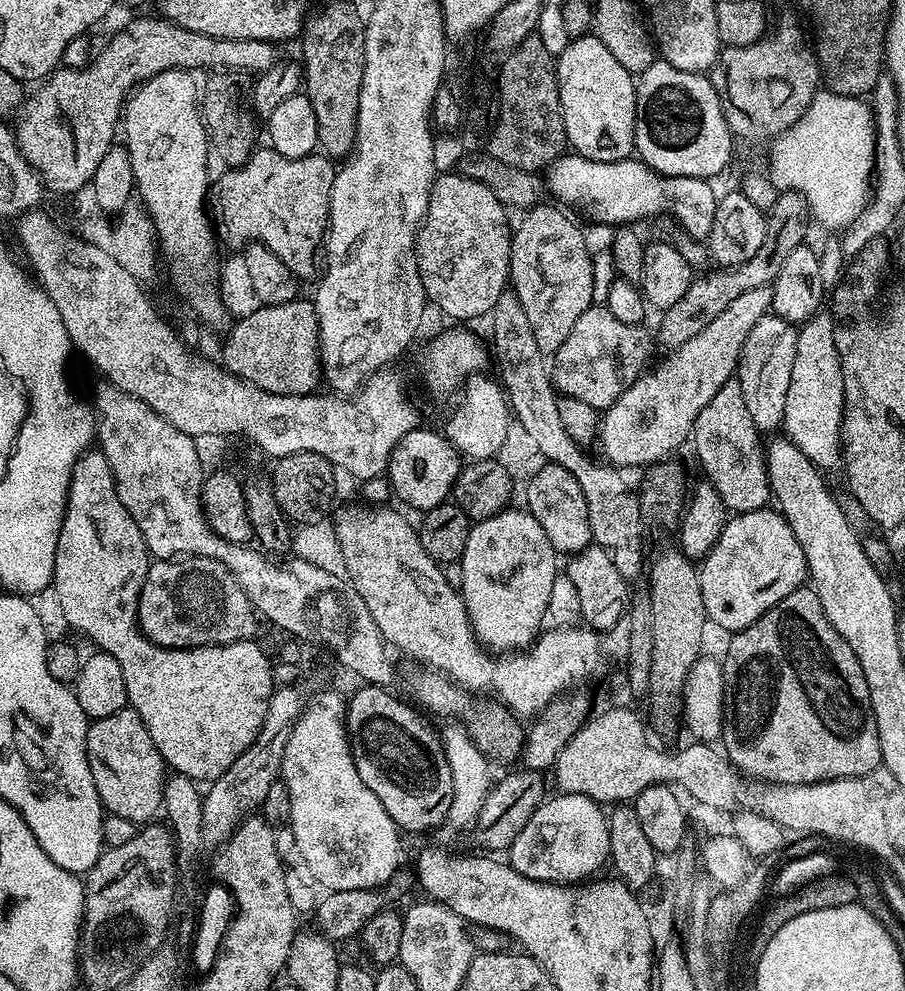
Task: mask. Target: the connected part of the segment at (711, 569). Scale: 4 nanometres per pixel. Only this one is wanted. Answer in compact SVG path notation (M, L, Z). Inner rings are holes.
M768 506L733 515L724 525L718 542L714 542L698 571L702 602L706 606L708 619L713 625L716 623L718 627L725 628L728 634L741 632L746 626L753 624L763 612L770 610L770 606L782 602L786 594L801 587L808 576L806 558L802 554L802 546L798 546L798 538L794 538L794 530L790 530L779 511Z

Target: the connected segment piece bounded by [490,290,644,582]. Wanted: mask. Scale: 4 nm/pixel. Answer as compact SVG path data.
M506 290L502 294L498 294L498 300L494 302L494 306L492 307L492 311L490 313L490 321L492 320L492 344L490 340L490 352L494 357L494 368L496 364L496 368L500 373L498 373L498 379L501 384L504 385L504 391L508 393L508 403L514 413L515 419L518 421L518 428L520 424L520 428L522 430L522 436L516 437L516 434L509 434L506 438L502 440L502 444L499 446L495 454L495 459L499 462L500 465L506 467L507 472L513 476L513 478L520 478L526 468L529 466L532 459L535 456L542 457L542 460L550 461L551 463L558 464L566 469L567 472L573 474L575 480L578 482L579 486L582 487L582 492L586 497L586 508L587 508L587 517L590 518L590 528L592 539L595 543L600 545L600 547L607 549L608 553L611 555L611 560L614 562L614 566L618 567L618 572L622 574L624 580L629 582L635 581L634 578L638 577L643 573L644 565L642 566L642 522L640 518L644 516L643 511L640 506L639 497L635 494L635 491L630 490L627 482L624 480L623 476L625 476L621 471L618 471L615 467L612 467L608 464L601 464L602 466L592 462L588 457L584 456L583 447L579 444L576 444L572 438L570 438L569 434L563 429L562 425L562 417L558 414L558 393L556 387L552 385L552 377L550 375L550 364L546 359L546 355L542 350L538 348L538 343L536 339L534 339L534 333L530 330L529 319L526 318L526 313L522 308L521 302L518 300L518 294L513 292L512 290Z

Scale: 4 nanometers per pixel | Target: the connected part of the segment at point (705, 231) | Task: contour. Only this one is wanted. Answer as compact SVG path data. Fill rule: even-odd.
M568 152L548 165L544 181L550 196L578 208L596 222L626 226L668 213L680 220L683 228L700 242L707 239L713 228L718 194L709 179L663 176L638 158L602 163Z

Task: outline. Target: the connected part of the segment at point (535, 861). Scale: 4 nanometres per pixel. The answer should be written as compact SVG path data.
M556 794L545 799L543 804L539 804L526 826L514 838L514 842L506 849L507 863L512 865L518 874L526 878L541 880L547 884L570 884L587 881L595 877L596 872L603 864L609 863L610 857L610 834L608 833L608 816L605 809L597 804L595 800L586 798L582 794Z

